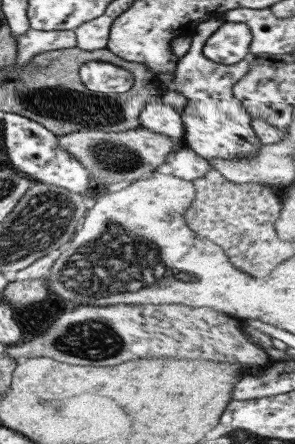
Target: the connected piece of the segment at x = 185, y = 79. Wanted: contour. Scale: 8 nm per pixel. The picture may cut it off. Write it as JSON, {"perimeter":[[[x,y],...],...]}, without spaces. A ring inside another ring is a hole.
{"perimeter":[[[218,16],[200,22],[190,37],[189,50],[178,58],[172,72],[171,88],[187,99],[180,111],[182,145],[205,160],[253,158],[262,145],[251,129],[249,112],[232,95],[232,86],[250,69],[251,59],[247,55],[235,64],[224,65],[211,62],[202,53],[205,41],[223,23]]]}

